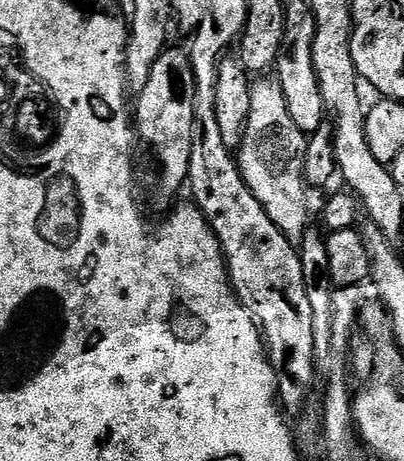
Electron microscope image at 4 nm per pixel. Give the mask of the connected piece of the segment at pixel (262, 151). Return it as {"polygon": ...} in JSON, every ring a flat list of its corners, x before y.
{"polygon":[[273,79,262,80,251,87,252,110,248,114,246,129,242,135,242,146,237,149,238,169,242,172,244,182,256,194,264,206,268,218,285,236,300,238,308,227,306,221,306,193,308,187,304,178,307,133,292,122,284,94]]}

